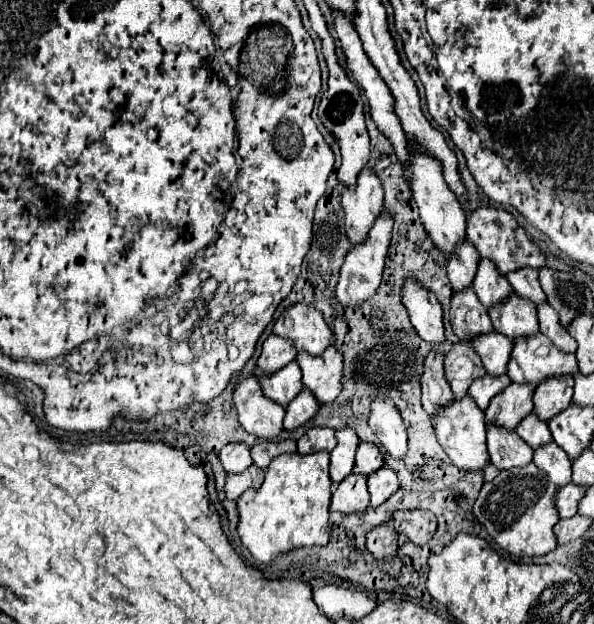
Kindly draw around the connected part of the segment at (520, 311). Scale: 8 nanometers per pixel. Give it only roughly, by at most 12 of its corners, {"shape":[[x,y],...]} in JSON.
{"shape":[[510,294],[490,306],[492,326],[510,340],[538,334],[536,304]]}

